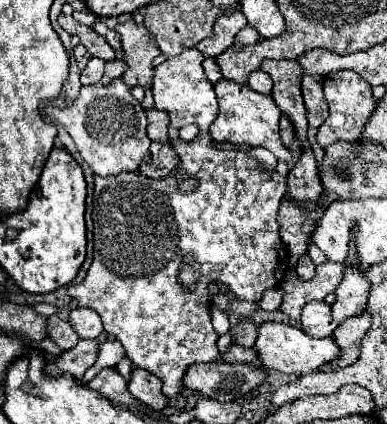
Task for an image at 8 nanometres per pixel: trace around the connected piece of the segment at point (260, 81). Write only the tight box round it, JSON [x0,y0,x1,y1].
[249,71,273,95]

